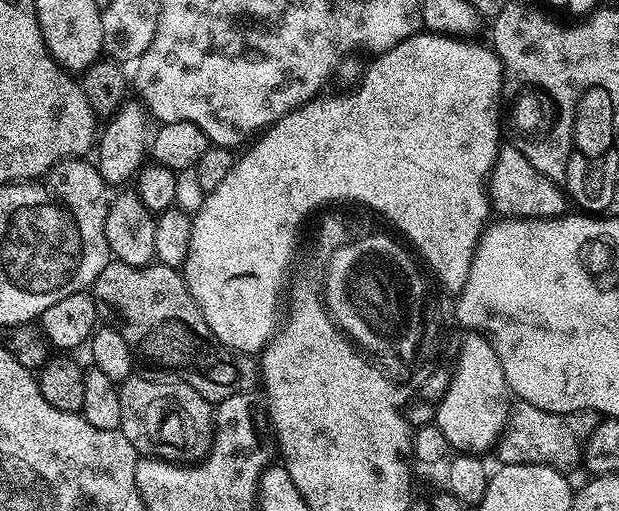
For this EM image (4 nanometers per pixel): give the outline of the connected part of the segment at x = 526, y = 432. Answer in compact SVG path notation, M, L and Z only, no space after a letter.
M518 400L511 405L506 429L496 443L496 455L502 466L551 466L566 472L569 466L583 461L586 442L596 432L599 421L599 415L593 410L553 414L544 412L544 408L536 408L536 404Z

